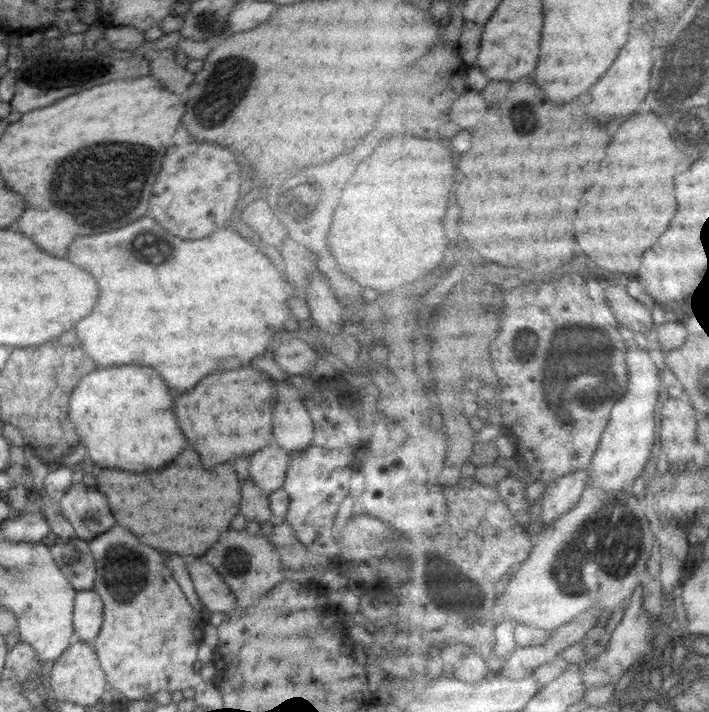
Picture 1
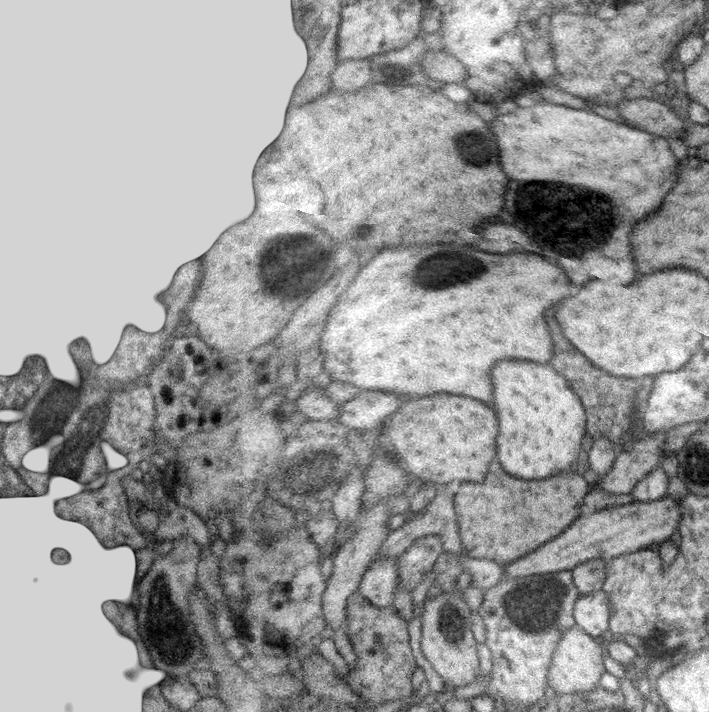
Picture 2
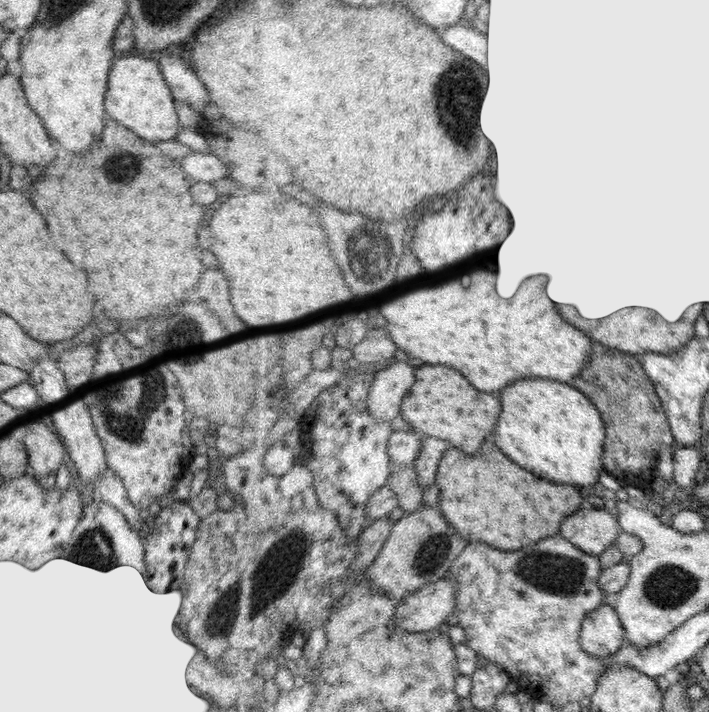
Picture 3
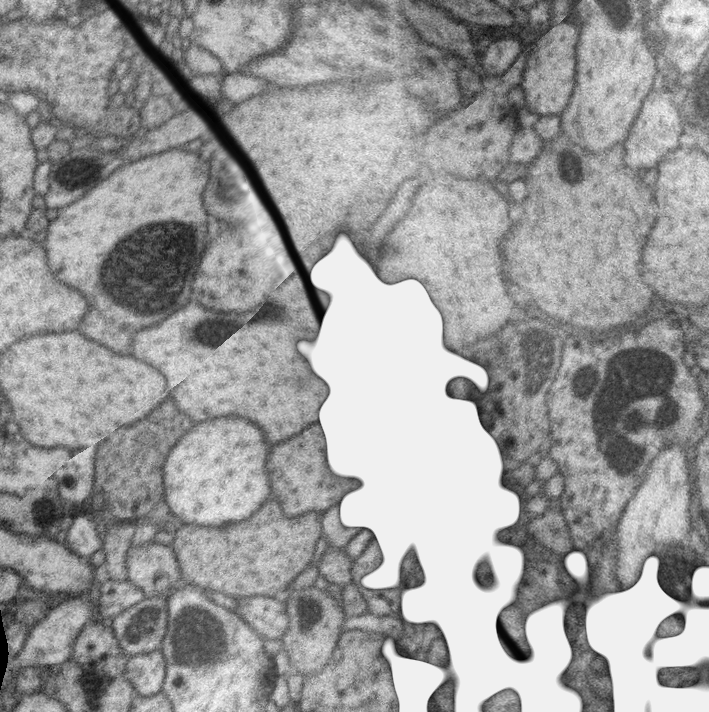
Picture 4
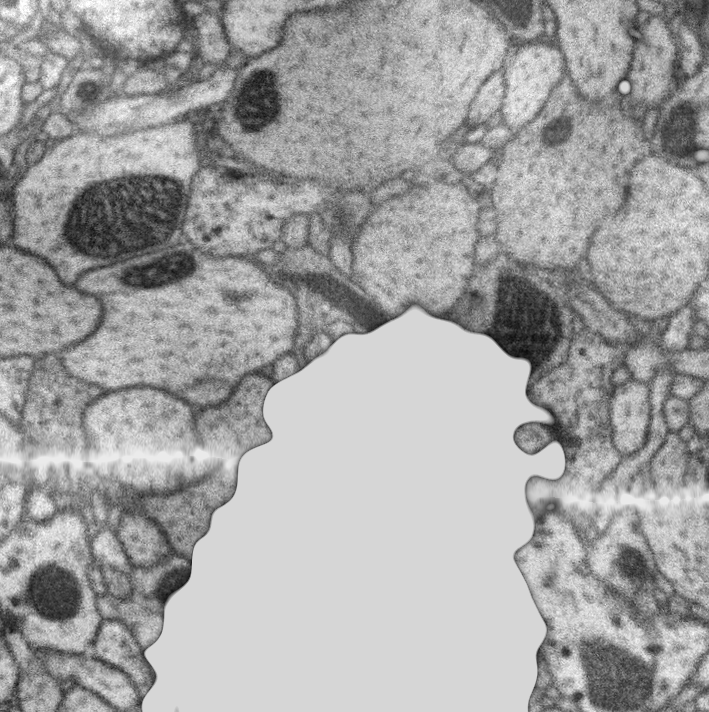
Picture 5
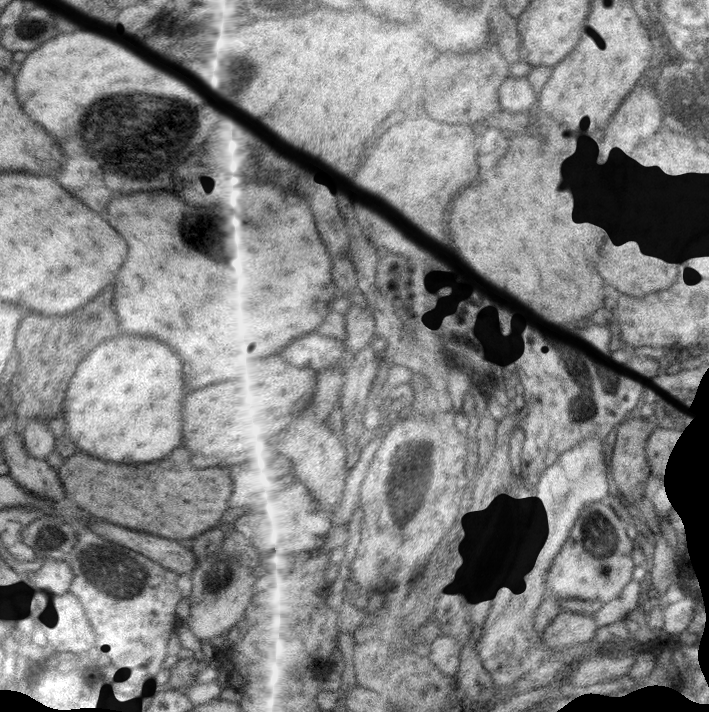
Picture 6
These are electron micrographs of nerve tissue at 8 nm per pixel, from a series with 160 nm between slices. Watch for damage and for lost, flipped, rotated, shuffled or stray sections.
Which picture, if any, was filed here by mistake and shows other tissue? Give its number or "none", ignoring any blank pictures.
none

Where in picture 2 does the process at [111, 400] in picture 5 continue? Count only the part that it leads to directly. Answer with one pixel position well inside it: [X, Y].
[541, 422]

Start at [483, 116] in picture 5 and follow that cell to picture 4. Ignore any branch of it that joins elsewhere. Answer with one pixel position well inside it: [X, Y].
[500, 56]

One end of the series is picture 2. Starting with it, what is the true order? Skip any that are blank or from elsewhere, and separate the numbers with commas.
2, 6, 4, 1, 3, 5

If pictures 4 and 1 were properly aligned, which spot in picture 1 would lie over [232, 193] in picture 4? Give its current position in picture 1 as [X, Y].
[205, 124]

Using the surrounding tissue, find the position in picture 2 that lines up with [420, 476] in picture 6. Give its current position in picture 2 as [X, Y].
[269, 558]

